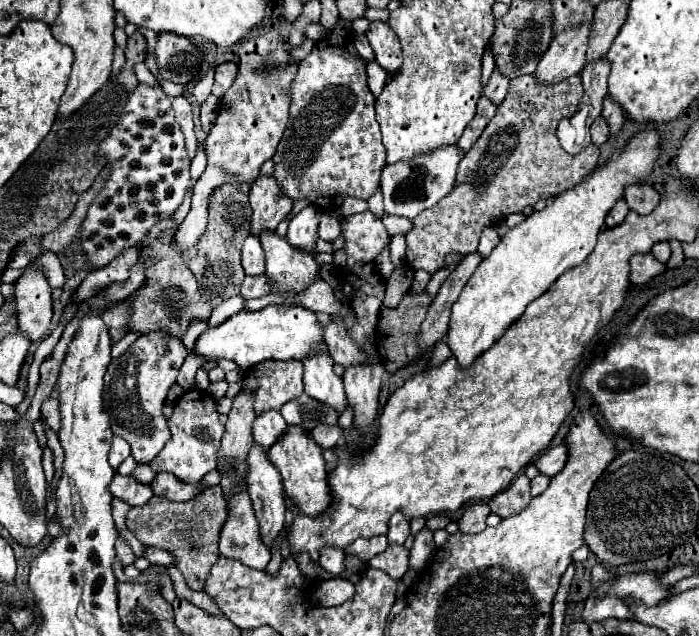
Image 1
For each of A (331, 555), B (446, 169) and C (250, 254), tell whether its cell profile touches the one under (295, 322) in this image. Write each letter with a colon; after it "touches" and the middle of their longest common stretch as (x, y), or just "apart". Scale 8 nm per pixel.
A: apart
B: apart
C: apart

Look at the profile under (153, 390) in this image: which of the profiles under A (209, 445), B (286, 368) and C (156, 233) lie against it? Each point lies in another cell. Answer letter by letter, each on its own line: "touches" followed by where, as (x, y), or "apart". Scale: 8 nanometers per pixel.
A: touches (165, 443)
B: apart
C: touches (163, 329)

